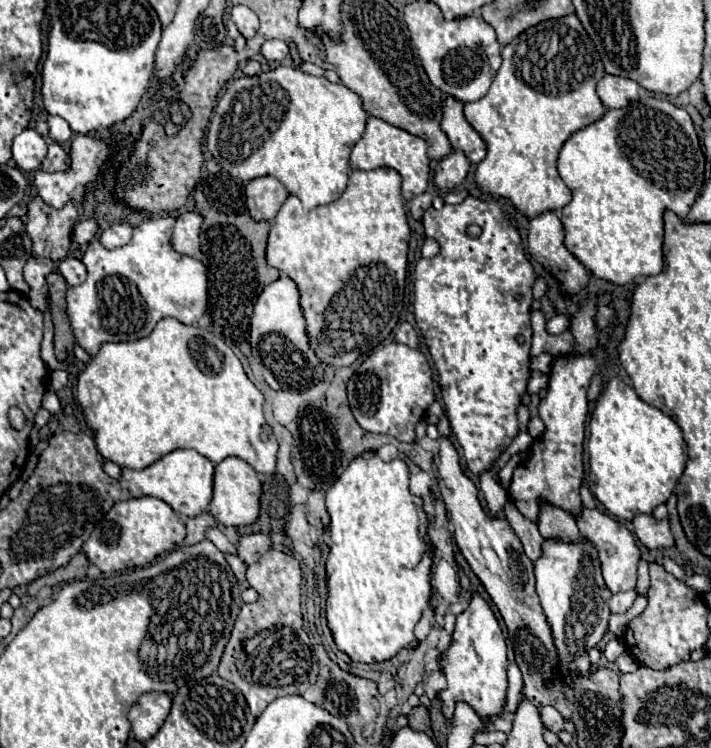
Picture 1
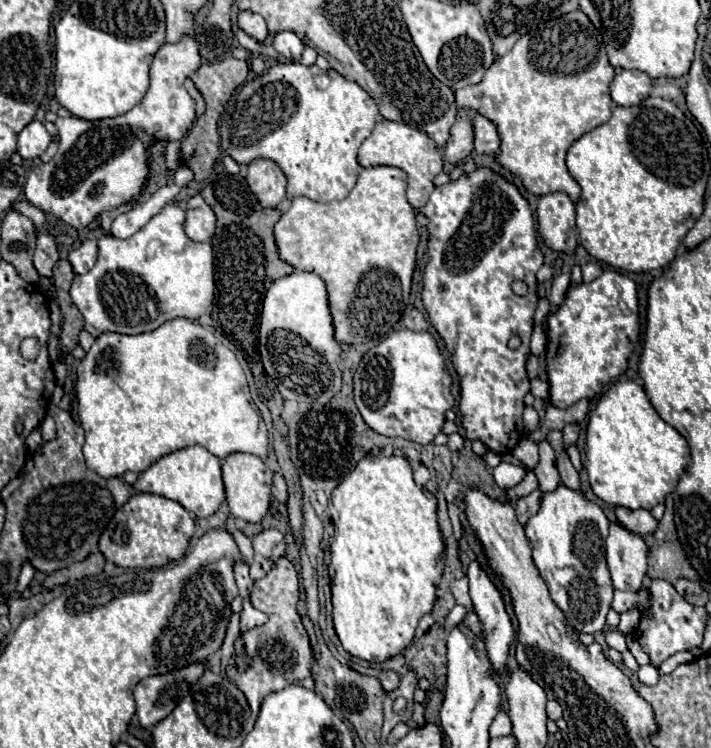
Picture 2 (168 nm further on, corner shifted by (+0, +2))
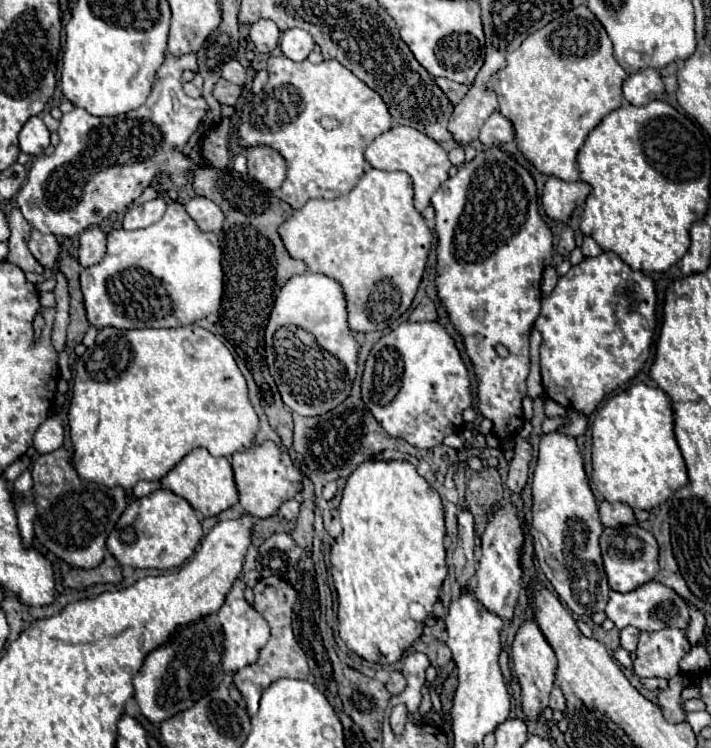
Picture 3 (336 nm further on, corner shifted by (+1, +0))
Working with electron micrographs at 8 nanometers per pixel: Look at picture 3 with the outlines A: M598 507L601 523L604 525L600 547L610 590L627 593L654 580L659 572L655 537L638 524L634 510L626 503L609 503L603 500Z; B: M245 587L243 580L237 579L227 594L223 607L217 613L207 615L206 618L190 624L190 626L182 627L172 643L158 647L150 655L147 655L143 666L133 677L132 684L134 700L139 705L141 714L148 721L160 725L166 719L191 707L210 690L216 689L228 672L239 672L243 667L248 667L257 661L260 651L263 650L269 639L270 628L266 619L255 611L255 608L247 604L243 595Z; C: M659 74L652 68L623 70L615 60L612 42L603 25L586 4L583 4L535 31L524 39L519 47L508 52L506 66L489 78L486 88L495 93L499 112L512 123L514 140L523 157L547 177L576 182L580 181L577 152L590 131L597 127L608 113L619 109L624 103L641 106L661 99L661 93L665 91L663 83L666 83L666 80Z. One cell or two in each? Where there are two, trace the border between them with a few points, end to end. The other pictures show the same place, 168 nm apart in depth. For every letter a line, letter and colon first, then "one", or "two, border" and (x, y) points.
A: two, border (637, 524), (620, 525), (604, 528)
B: one
C: two, border (629, 71), (621, 84), (621, 93), (625, 102)

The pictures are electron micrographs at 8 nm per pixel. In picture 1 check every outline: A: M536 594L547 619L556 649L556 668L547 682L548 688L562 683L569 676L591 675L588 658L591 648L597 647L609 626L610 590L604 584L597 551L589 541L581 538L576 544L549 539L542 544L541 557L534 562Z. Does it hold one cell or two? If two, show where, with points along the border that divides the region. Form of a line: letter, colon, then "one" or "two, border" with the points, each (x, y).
A: one

